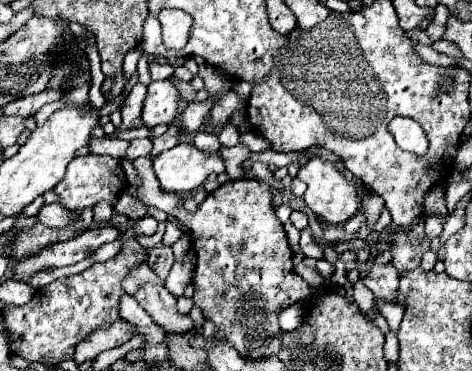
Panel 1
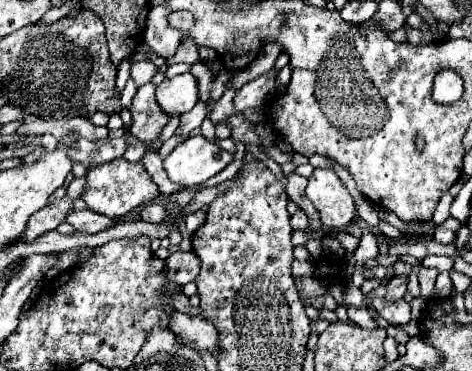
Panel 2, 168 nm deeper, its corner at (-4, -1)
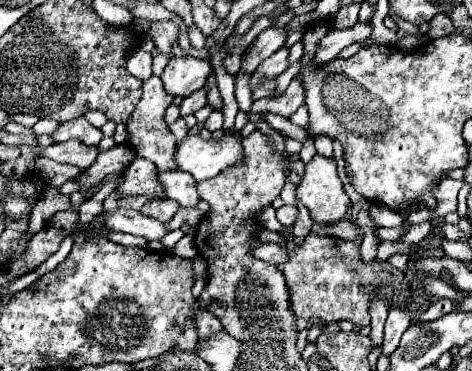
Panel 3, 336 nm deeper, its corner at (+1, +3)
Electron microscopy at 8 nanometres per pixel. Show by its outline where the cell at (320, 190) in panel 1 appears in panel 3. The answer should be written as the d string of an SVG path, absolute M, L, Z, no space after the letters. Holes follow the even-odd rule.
M315 155L311 163L307 163L305 175L301 179L301 183L297 185L297 199L309 209L311 217L317 223L327 223L333 225L337 221L341 221L347 213L347 209L351 207L351 201L343 189L343 183L337 175L337 163L333 159L327 159L323 155Z

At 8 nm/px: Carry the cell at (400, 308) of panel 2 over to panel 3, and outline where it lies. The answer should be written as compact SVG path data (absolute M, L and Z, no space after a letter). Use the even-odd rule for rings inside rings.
M391 307L389 317L385 323L385 337L383 337L383 353L391 355L397 345L401 335L409 329L411 325L411 313L405 307Z

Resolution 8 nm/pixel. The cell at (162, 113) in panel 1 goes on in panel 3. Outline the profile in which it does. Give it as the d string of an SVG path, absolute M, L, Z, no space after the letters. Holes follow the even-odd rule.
M173 57L163 75L163 87L173 97L189 97L197 89L201 89L211 73L209 59L195 59L195 57Z

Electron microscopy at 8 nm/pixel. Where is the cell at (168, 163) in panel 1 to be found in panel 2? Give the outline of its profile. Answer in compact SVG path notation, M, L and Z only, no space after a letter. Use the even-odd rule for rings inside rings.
M202 135L186 139L164 159L168 177L172 177L174 183L188 187L204 183L230 163L232 155L216 143L206 141Z

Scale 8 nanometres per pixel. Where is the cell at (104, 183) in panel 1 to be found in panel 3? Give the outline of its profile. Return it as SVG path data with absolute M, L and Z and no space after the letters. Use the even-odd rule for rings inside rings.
M135 157L121 173L121 181L115 189L119 197L129 197L129 195L163 195L163 187L159 185L159 179L155 177L155 165L143 157Z

